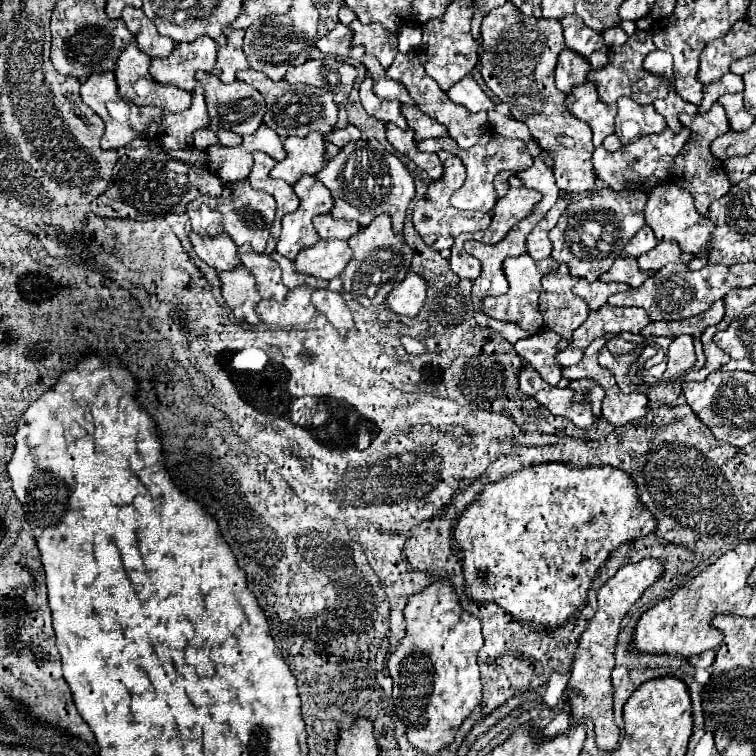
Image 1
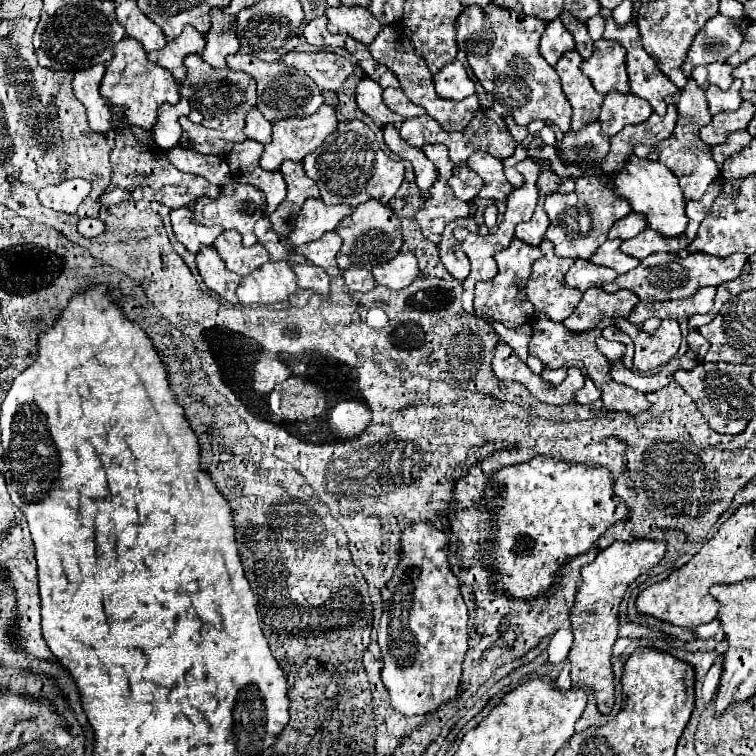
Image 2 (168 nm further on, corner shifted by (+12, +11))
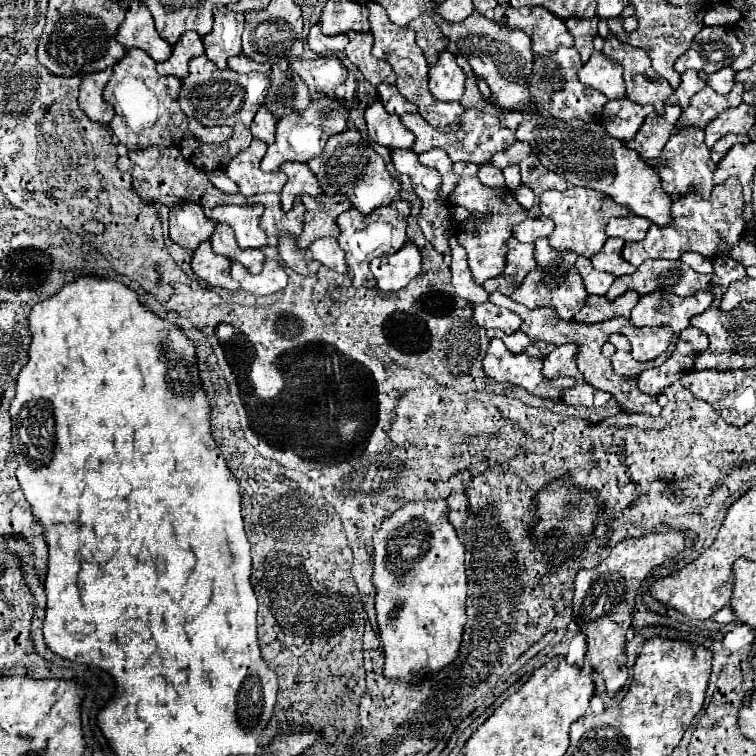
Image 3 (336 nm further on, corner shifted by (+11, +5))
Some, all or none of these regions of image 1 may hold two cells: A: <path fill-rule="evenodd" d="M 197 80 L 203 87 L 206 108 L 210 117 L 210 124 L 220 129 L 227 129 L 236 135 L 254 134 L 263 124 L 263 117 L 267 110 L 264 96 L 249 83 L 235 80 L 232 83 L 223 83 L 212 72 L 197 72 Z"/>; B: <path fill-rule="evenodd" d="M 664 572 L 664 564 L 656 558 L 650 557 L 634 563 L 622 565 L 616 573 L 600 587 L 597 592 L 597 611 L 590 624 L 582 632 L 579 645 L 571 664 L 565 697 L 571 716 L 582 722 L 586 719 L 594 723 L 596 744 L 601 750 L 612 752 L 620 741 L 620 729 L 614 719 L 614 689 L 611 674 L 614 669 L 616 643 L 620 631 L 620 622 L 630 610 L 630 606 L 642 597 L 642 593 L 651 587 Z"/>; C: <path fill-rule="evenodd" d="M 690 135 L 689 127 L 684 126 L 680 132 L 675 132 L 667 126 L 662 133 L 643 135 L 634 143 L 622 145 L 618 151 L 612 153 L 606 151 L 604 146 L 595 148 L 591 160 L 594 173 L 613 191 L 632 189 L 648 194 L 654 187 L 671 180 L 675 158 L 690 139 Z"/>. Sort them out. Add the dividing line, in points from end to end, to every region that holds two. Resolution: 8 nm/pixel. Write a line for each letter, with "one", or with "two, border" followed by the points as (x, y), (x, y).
A: one
B: one
C: one

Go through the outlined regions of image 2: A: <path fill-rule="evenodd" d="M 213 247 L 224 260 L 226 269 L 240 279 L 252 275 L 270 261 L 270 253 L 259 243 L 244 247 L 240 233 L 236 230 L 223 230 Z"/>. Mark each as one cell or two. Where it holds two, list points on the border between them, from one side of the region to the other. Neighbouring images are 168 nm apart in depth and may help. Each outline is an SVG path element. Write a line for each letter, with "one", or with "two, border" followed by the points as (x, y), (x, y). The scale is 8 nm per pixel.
A: one

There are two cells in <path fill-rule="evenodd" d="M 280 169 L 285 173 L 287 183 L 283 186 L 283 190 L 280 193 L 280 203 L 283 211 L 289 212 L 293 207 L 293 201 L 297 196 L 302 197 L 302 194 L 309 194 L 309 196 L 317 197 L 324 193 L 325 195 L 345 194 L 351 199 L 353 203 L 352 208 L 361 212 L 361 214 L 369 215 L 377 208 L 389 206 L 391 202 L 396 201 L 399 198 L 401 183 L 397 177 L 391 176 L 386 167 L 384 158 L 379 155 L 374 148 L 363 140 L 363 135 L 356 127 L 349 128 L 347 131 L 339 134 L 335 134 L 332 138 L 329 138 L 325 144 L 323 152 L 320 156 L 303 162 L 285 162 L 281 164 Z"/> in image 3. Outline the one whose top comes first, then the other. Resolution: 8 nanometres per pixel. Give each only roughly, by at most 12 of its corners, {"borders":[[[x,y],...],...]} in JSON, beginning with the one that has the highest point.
{"borders":[[[356,127],[329,138],[307,166],[325,195],[369,215],[401,183]],[[285,162],[287,183],[280,193],[283,211],[302,194],[317,197],[322,188],[307,163]]]}

